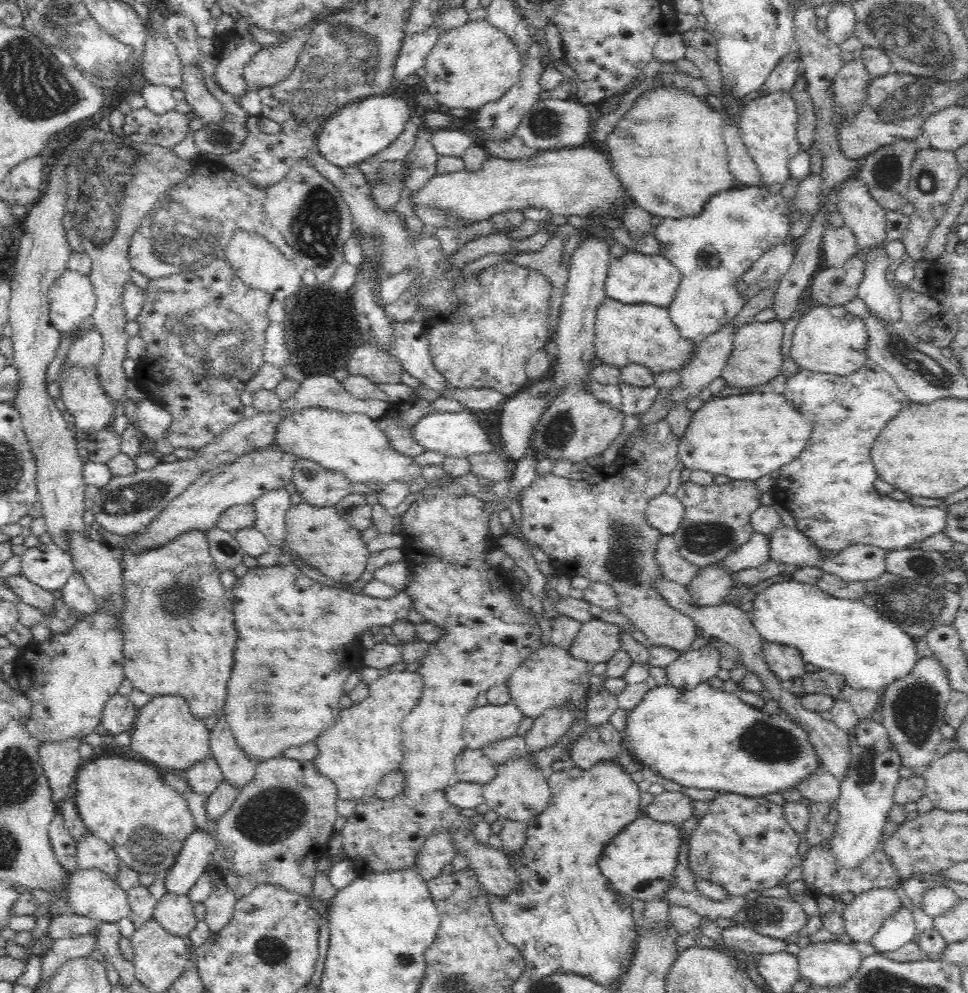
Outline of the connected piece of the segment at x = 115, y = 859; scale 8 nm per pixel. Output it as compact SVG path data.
M88 832L77 843L78 870L100 870L112 881L117 881L121 861L112 847L95 834Z

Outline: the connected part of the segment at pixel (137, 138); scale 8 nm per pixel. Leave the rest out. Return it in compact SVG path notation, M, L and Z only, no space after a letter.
M144 107L125 114L125 122L119 132L134 142L148 142L173 149L190 132L190 121L186 114L175 108L166 114L156 114Z

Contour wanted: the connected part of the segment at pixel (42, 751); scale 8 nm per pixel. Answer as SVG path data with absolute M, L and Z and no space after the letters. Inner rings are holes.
M68 738L64 742L39 744L39 761L52 791L51 800L57 804L71 795L75 778L85 762L78 753L80 740Z

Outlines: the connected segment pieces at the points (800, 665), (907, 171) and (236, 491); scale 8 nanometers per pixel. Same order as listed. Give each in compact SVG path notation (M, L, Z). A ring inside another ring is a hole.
M764 641L763 657L768 669L782 680L793 680L806 674L806 662L796 647Z
M896 140L892 144L882 146L860 161L859 178L864 181L870 194L874 196L882 208L900 210L908 203L909 182L911 181L911 160L920 150L915 140Z
M269 445L262 450L254 450L240 456L232 464L222 464L200 475L180 496L172 500L150 525L140 533L129 535L128 544L123 549L137 553L142 549L156 548L172 542L188 530L213 530L224 510L234 505L253 505L260 495L290 484L296 460L298 458L294 454L285 452L278 446Z

